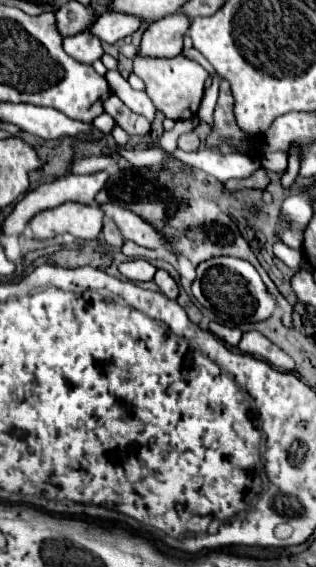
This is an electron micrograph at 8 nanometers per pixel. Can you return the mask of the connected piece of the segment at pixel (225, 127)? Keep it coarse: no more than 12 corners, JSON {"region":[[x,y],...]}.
{"region":[[225,78],[219,82],[215,128],[207,144],[229,150],[223,138],[249,140],[235,124],[233,96]]}

